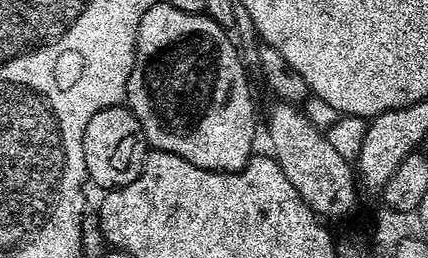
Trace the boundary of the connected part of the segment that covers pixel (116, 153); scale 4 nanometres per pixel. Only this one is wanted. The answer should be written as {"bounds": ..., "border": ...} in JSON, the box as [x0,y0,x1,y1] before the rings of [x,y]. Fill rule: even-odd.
{"bounds":[83,104,149,192],"border":[[[120,104],[97,112],[97,116],[85,124],[83,151],[90,185],[100,186],[100,191],[106,192],[137,180],[143,171],[149,147],[137,116],[133,116],[126,105]]]}

